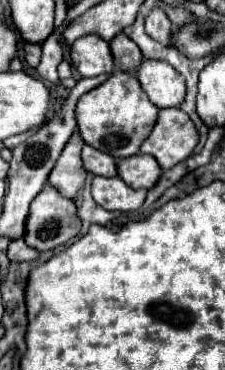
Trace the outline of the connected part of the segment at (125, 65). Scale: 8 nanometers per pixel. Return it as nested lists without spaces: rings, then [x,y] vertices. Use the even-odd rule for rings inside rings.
[[[123,32],[109,42],[109,48],[115,58],[115,70],[123,70],[129,74],[135,74],[139,70],[141,50],[137,50],[135,42],[131,42]]]

